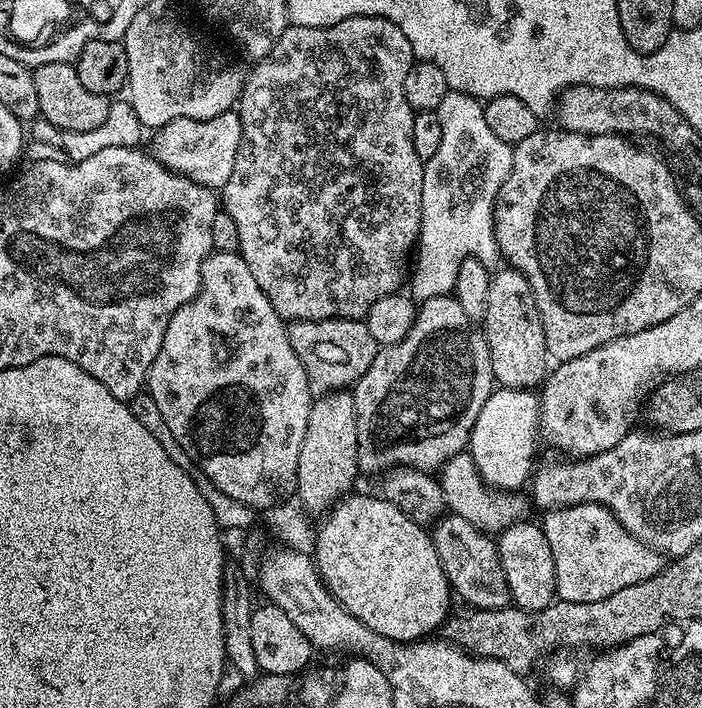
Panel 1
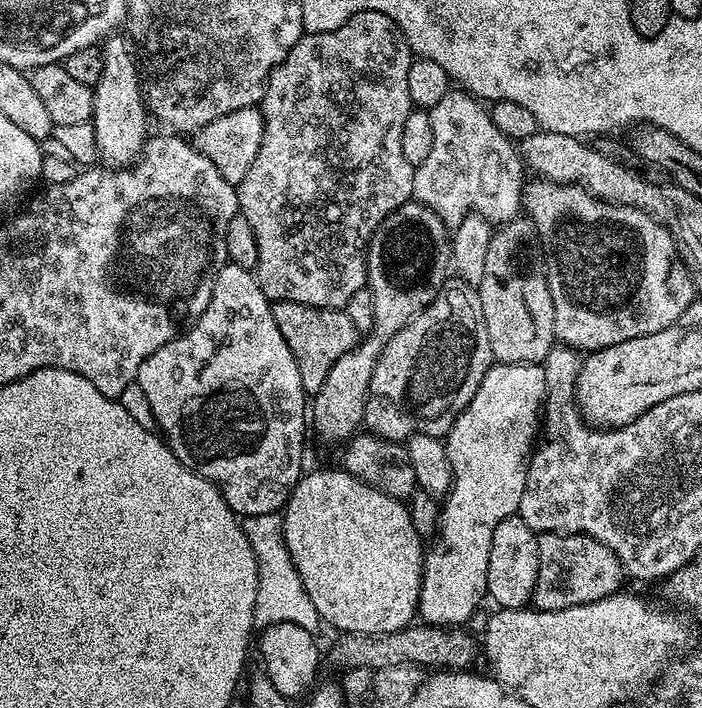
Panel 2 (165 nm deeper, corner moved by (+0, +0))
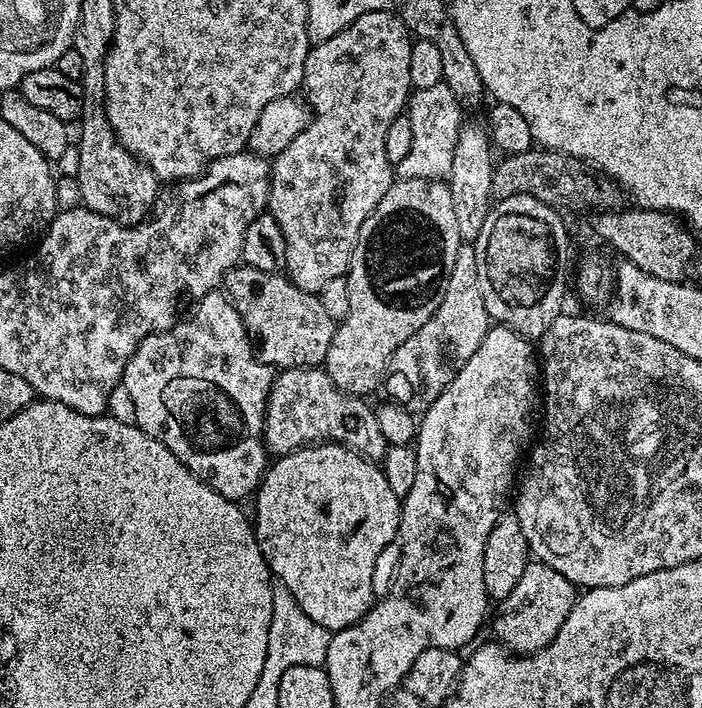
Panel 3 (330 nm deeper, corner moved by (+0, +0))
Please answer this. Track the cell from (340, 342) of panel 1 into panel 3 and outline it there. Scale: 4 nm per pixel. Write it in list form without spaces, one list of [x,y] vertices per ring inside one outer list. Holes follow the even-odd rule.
[[[247,266],[231,268],[224,275],[223,291],[235,305],[254,345],[256,357],[277,369],[315,368],[323,365],[326,350],[336,333],[337,321],[326,314],[319,295],[294,286],[280,272],[254,270]]]

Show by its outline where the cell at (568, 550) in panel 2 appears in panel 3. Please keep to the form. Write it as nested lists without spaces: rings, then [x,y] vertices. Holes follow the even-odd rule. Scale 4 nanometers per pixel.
[[[529,562],[526,570],[522,570],[522,578],[518,578],[518,586],[514,586],[514,590],[495,605],[490,620],[490,628],[492,624],[492,632],[497,636],[493,637],[509,653],[517,656],[538,653],[553,640],[558,630],[562,630],[562,622],[566,622],[577,595],[577,585],[558,574],[558,570],[539,562]]]

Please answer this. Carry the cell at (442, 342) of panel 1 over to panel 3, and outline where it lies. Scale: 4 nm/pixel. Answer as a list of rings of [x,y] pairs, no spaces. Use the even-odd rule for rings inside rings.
[[[461,243],[458,258],[454,258],[454,270],[450,270],[448,285],[444,291],[438,310],[424,325],[392,356],[390,371],[386,376],[386,388],[393,392],[395,399],[407,401],[407,396],[416,396],[423,390],[428,398],[434,398],[470,362],[474,350],[482,346],[482,338],[486,338],[490,327],[490,317],[486,310],[486,302],[482,298],[482,290],[478,290],[478,262],[476,249],[471,243]]]

